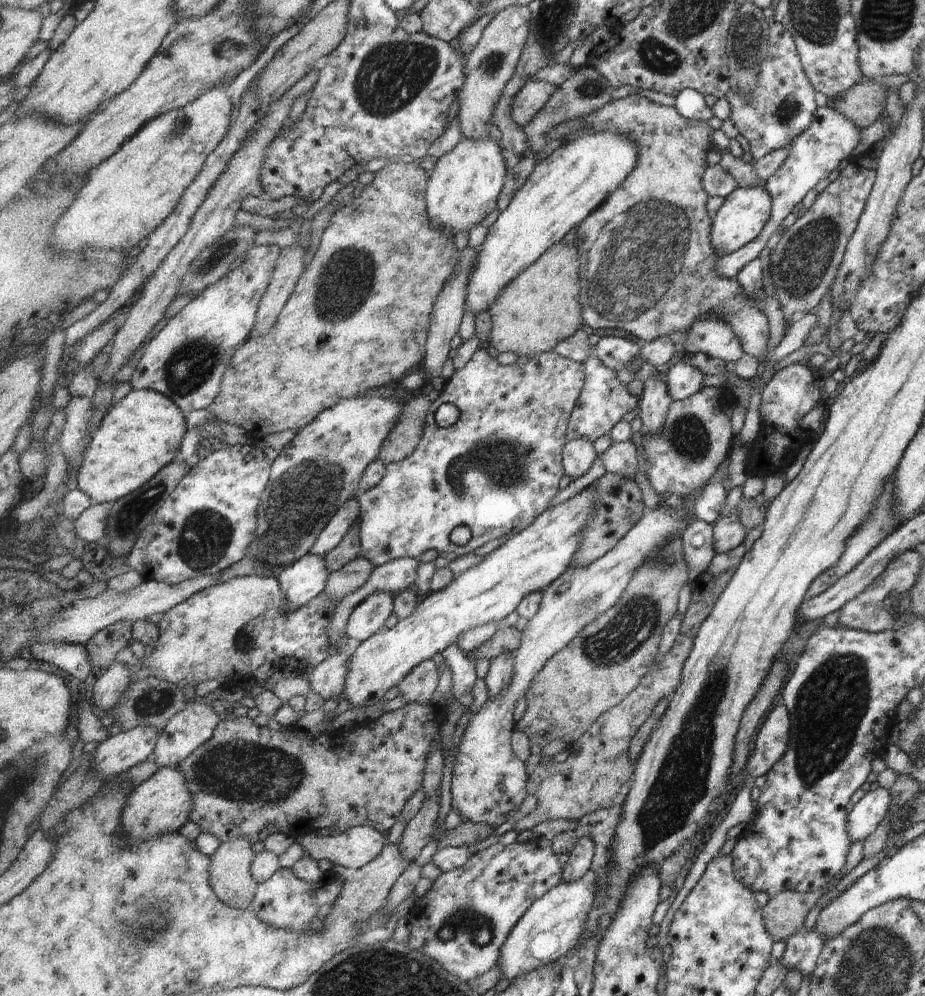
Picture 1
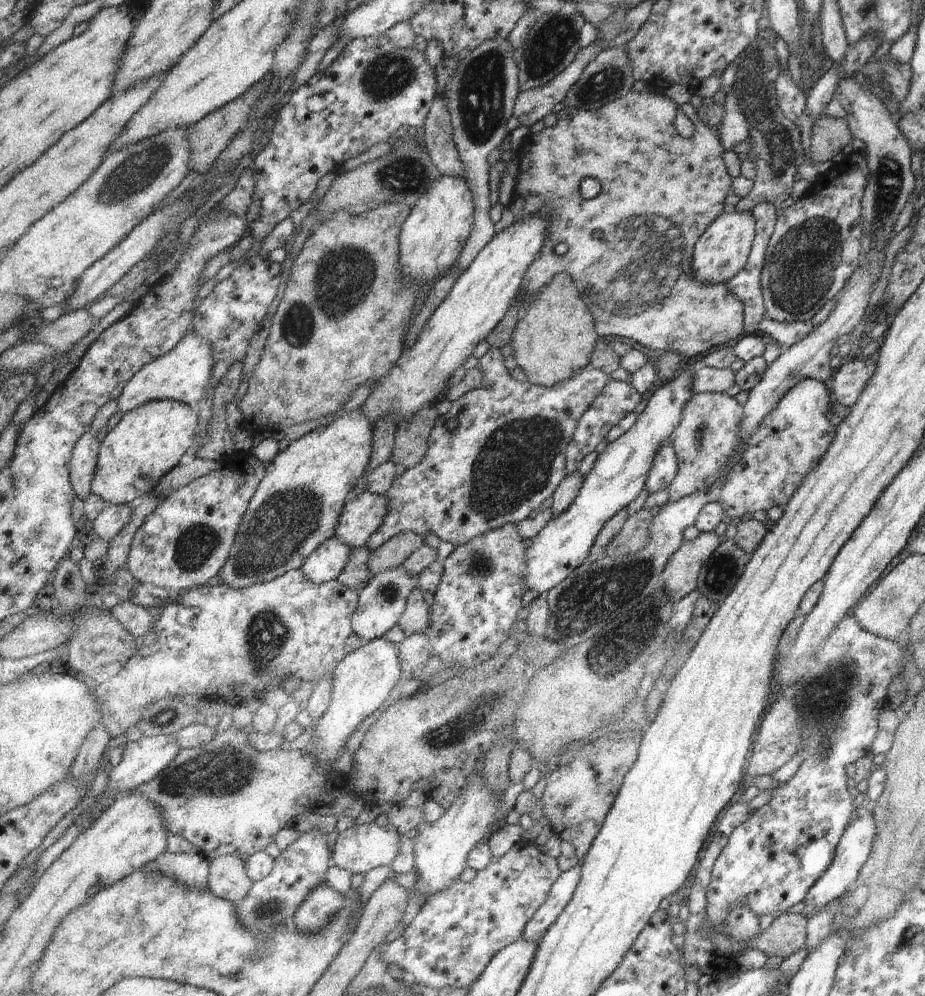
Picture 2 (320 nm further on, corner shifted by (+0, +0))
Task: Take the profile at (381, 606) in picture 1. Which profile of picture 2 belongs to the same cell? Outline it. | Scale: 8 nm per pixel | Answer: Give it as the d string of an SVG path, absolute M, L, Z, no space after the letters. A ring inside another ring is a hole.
M405 565L374 575L368 585L358 591L360 601L352 622L355 632L369 643L375 639L384 638L389 630L393 630L399 624L399 618L407 610L405 606L407 606L410 594L419 586L419 575L412 575Z

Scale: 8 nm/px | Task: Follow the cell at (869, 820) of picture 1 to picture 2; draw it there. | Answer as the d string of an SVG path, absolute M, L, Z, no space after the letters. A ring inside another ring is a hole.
M858 806L851 813L847 826L843 834L839 837L833 860L827 867L827 870L807 889L803 897L805 906L803 916L806 920L811 914L816 913L820 908L829 905L835 900L839 900L848 888L858 877L858 872L867 860L871 850L871 843L874 835L874 824L870 815L869 807Z

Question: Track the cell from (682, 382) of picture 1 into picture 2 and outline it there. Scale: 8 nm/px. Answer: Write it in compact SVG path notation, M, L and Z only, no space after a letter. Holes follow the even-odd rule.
M702 364L695 366L695 393L725 393L736 383L737 373L731 369L716 369Z

